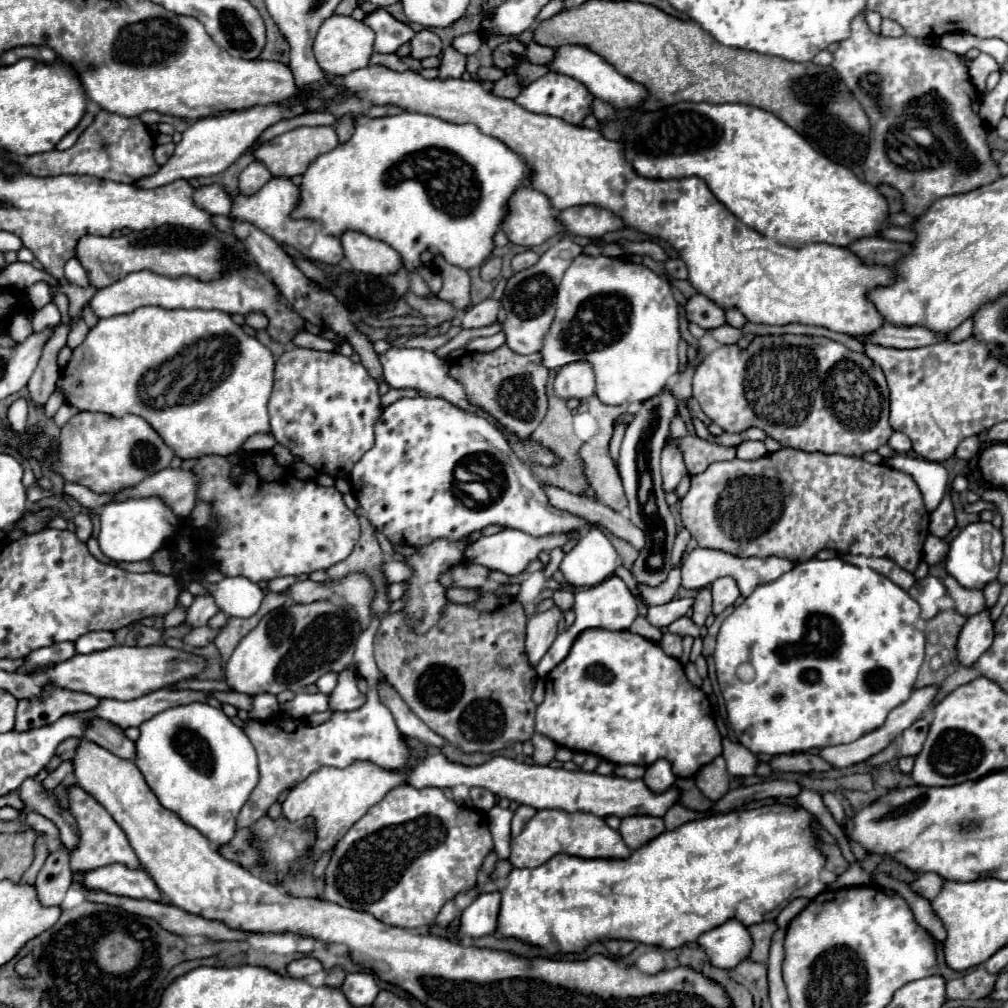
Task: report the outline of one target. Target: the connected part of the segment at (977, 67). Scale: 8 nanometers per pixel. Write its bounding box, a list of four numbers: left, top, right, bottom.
[970,54,998,94]

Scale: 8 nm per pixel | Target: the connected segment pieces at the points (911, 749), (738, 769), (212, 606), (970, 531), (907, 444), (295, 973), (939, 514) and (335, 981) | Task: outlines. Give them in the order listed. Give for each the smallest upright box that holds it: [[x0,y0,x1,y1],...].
[[900,718,930,756],[722,738,756,776],[186,594,220,628],[946,522,1002,588],[888,432,912,452],[288,956,324,978],[928,487,956,538],[326,966,346,988]]

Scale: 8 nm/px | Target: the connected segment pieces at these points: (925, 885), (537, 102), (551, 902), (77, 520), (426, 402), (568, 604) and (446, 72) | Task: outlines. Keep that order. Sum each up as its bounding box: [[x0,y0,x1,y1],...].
[[909,872,945,901],[514,72,594,126],[496,804,826,954],[74,512,92,542],[350,396,588,546],[552,590,574,612],[440,44,466,78]]

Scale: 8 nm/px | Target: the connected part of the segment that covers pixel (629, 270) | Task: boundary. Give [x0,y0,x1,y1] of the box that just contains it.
[544,254,678,404]

